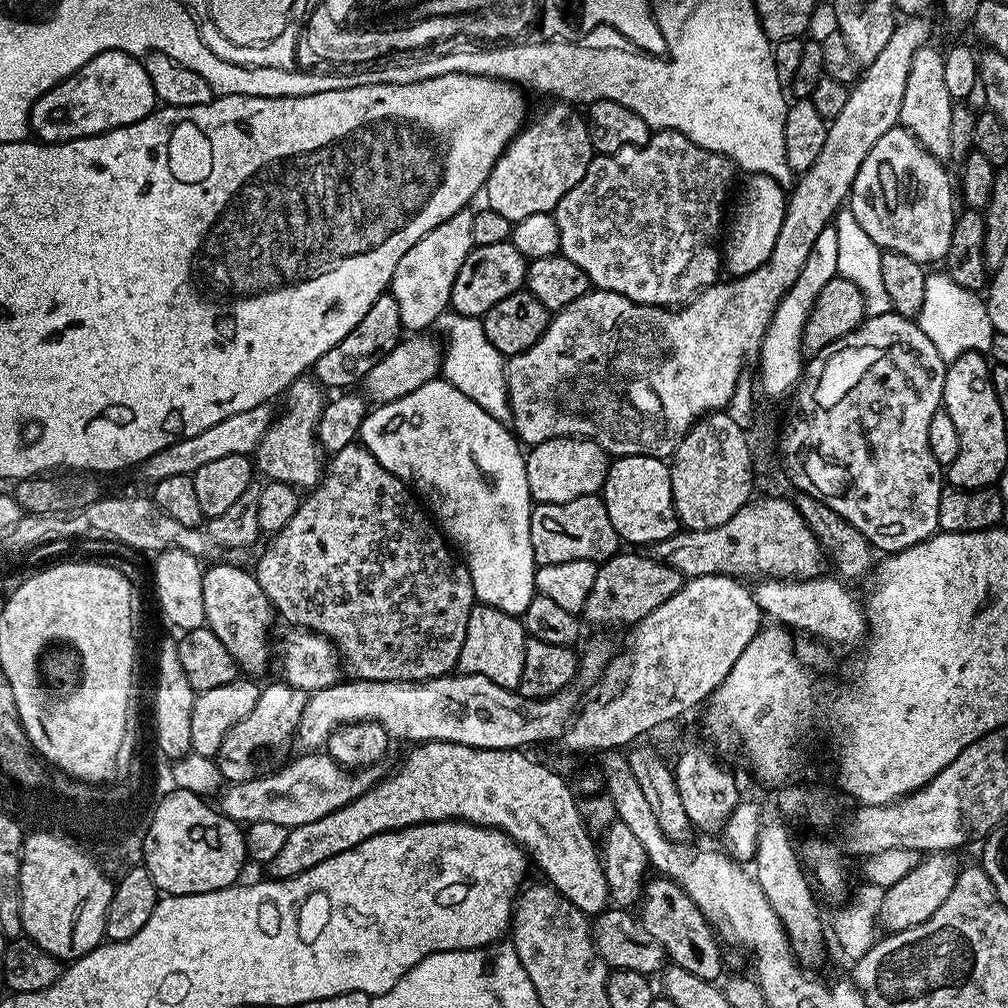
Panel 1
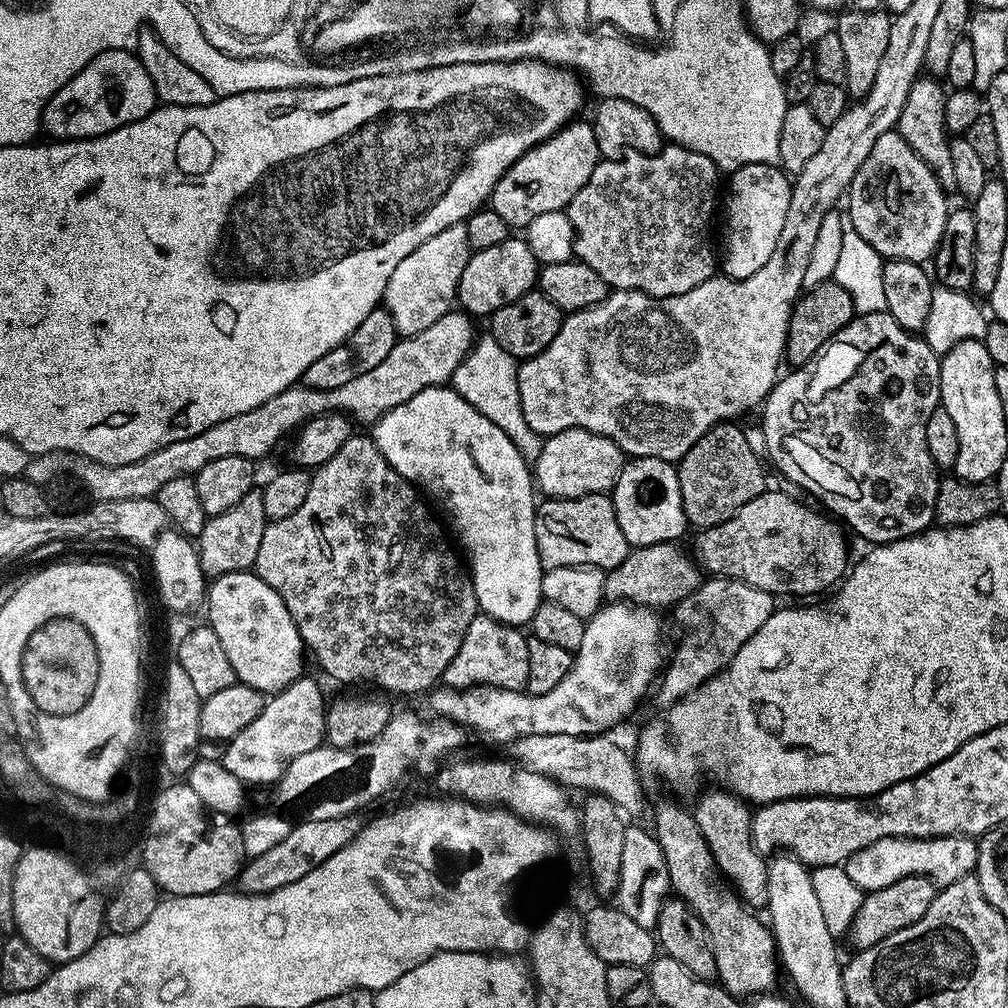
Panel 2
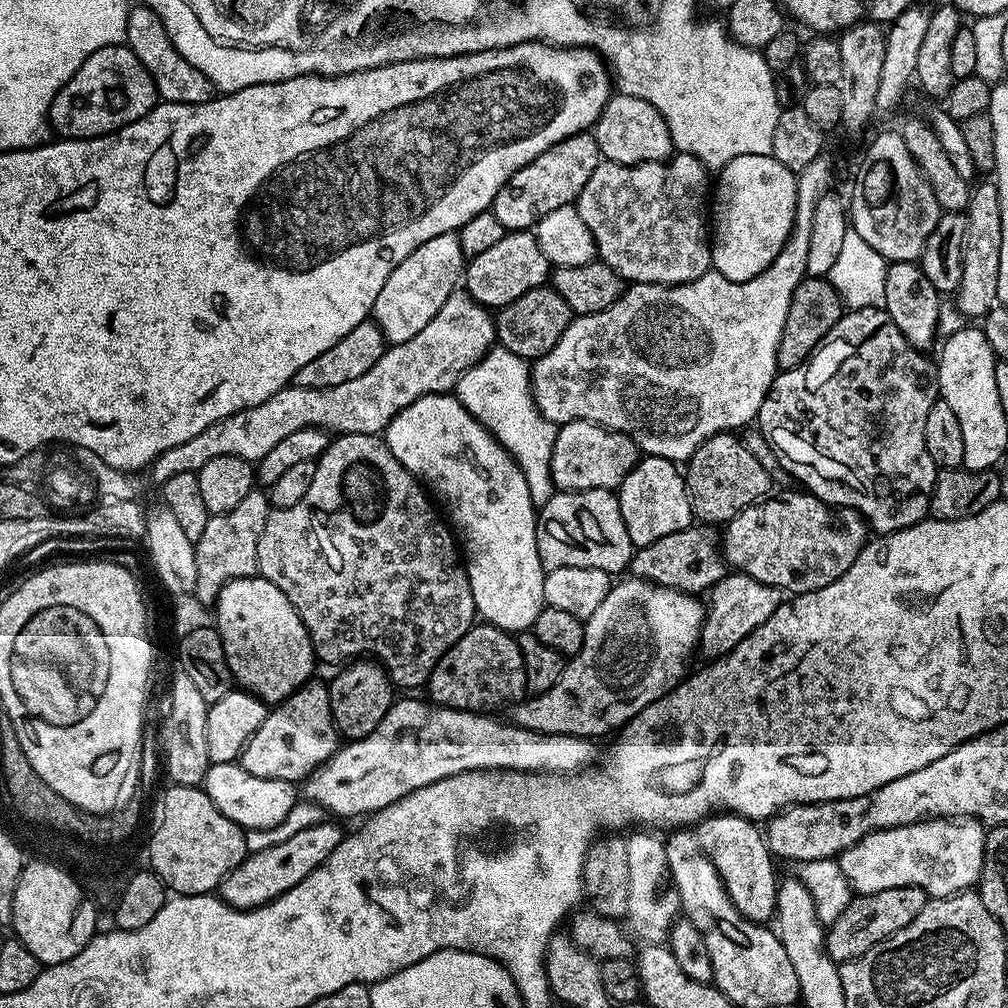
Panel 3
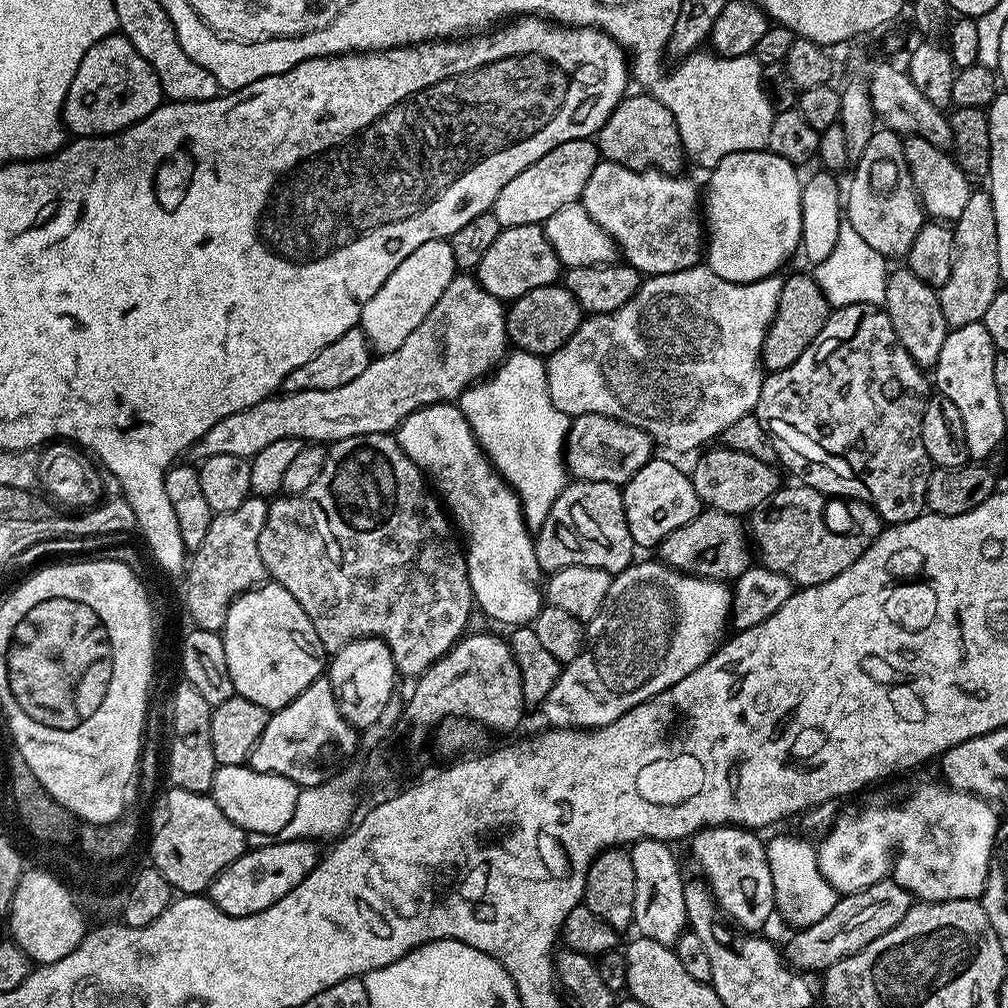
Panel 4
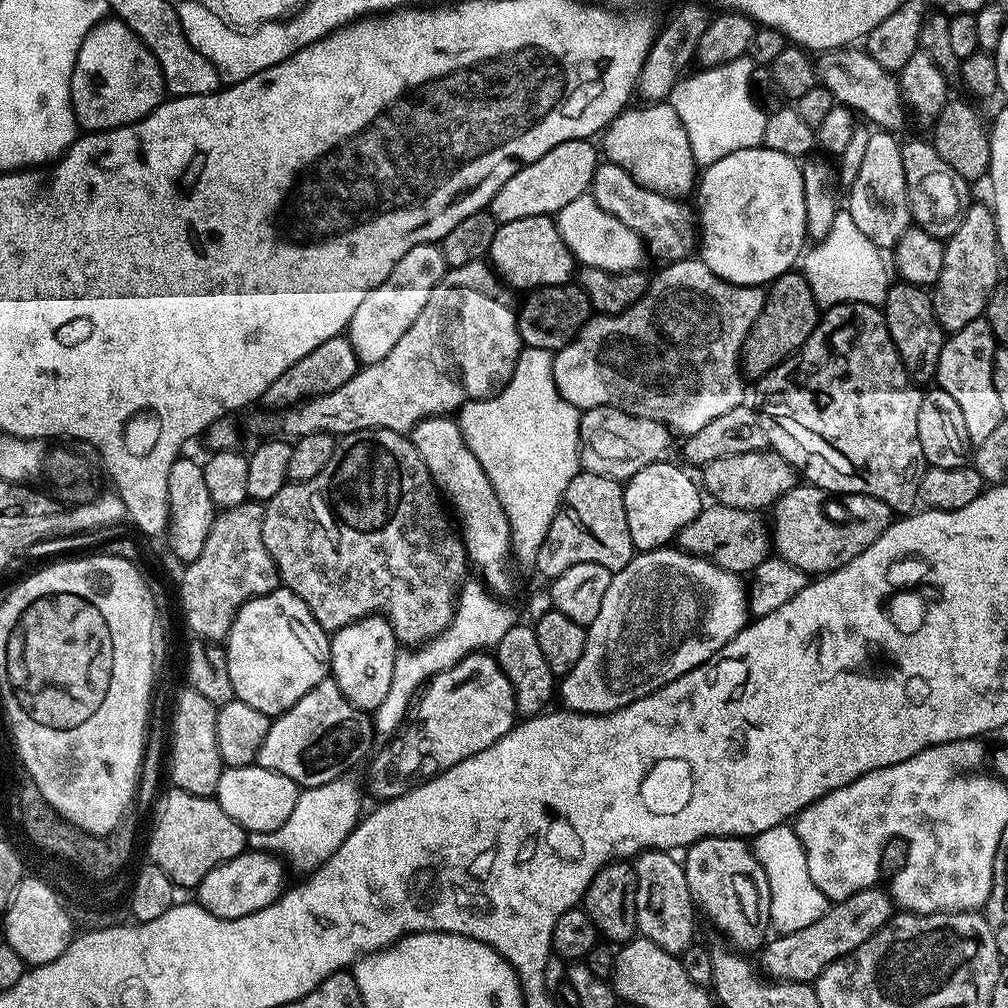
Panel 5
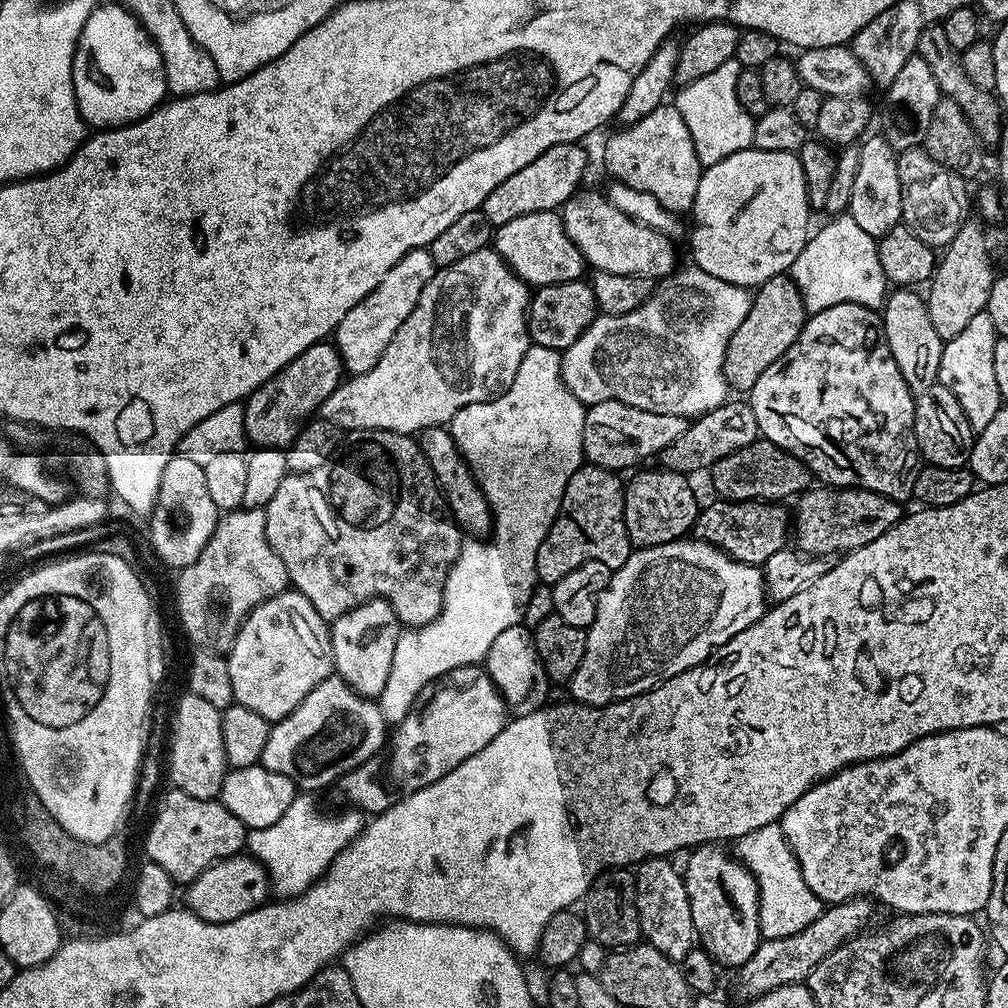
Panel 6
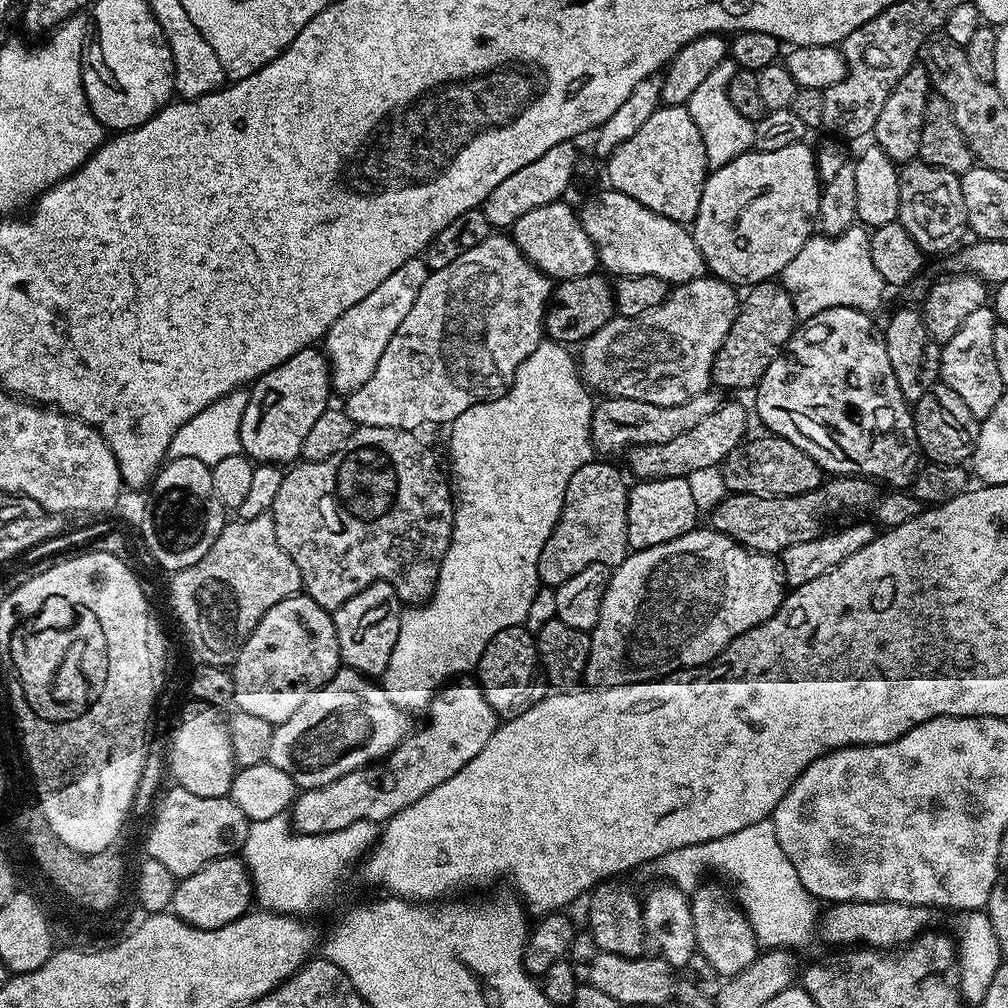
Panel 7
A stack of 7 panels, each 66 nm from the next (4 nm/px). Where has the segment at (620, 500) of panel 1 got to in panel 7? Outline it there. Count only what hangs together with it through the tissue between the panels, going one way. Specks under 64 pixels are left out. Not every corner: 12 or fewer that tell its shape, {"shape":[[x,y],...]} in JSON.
{"shape":[[691,479],[629,487],[629,549],[662,546],[697,527]]}

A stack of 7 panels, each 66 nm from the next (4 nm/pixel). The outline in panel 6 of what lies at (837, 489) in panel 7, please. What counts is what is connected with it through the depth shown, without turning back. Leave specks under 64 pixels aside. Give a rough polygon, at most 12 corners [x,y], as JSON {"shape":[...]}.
{"shape":[[713,499],[694,532],[763,566],[790,540],[780,502]]}

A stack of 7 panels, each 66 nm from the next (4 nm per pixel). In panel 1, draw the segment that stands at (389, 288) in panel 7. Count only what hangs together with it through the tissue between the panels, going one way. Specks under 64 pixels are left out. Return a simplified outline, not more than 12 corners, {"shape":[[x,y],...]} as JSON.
{"shape":[[471,207],[398,262],[390,295],[420,334],[449,311],[472,253]]}

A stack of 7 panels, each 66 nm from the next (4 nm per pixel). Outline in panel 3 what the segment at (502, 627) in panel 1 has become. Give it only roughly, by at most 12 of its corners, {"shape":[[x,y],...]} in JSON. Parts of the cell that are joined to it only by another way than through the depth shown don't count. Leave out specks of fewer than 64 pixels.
{"shape":[[487,622],[442,654],[427,699],[492,710],[525,699],[520,641]]}

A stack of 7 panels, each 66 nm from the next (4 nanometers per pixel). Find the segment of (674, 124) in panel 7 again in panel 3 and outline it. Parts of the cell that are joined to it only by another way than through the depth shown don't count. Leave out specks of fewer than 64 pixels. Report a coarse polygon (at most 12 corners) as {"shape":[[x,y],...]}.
{"shape":[[609,95],[596,119],[601,157],[665,161],[666,118],[633,96]]}

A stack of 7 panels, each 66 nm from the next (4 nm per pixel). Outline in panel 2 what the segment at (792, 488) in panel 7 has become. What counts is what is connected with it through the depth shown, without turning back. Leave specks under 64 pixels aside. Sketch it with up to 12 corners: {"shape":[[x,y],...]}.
{"shape":[[736,422],[715,424],[678,462],[693,529],[726,522],[766,490]]}

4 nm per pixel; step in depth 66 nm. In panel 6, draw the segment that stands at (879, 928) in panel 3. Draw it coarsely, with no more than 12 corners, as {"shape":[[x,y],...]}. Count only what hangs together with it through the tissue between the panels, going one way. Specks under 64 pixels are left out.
{"shape":[[873,901],[825,907],[798,934],[761,939],[738,970],[749,1002],[805,983],[865,931]]}

